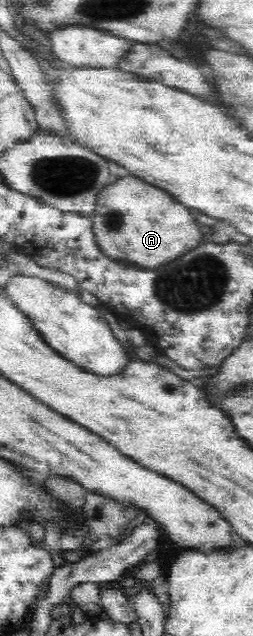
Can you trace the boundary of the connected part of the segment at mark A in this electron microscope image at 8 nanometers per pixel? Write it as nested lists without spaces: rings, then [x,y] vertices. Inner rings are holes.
[[[122,178],[98,194],[90,221],[94,241],[104,257],[120,265],[157,271],[203,244],[200,224],[196,224],[192,216],[194,214],[168,192],[140,178]]]

